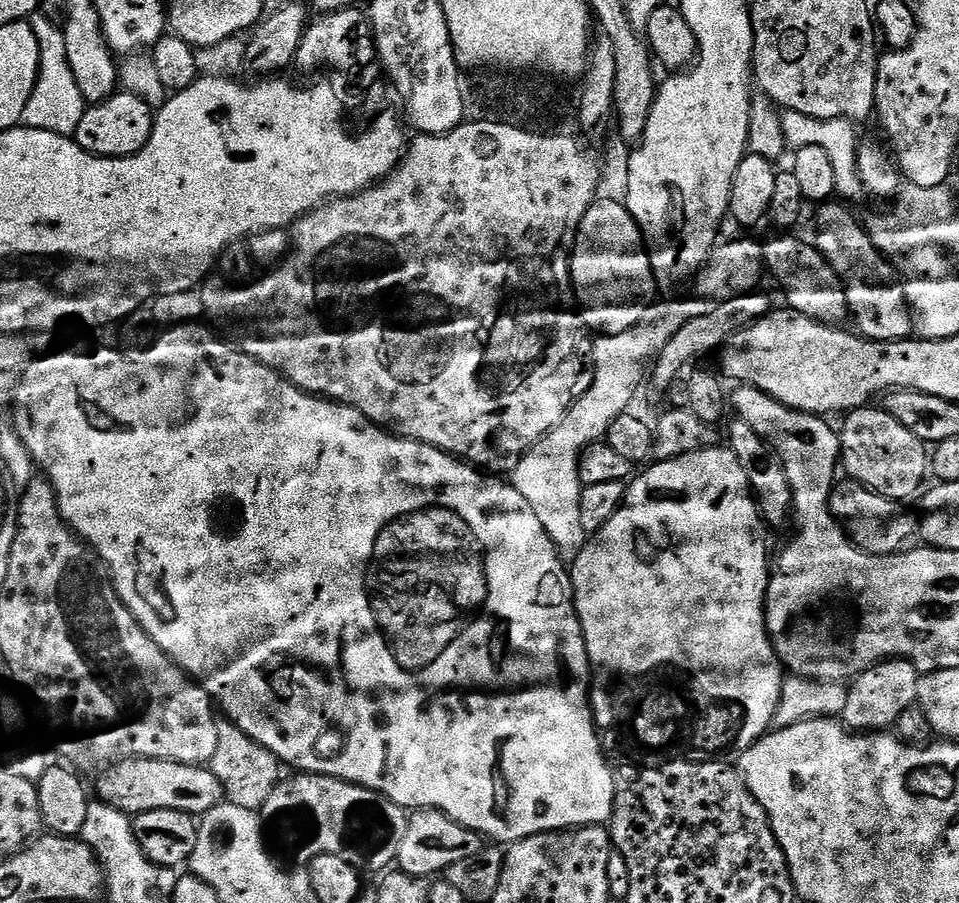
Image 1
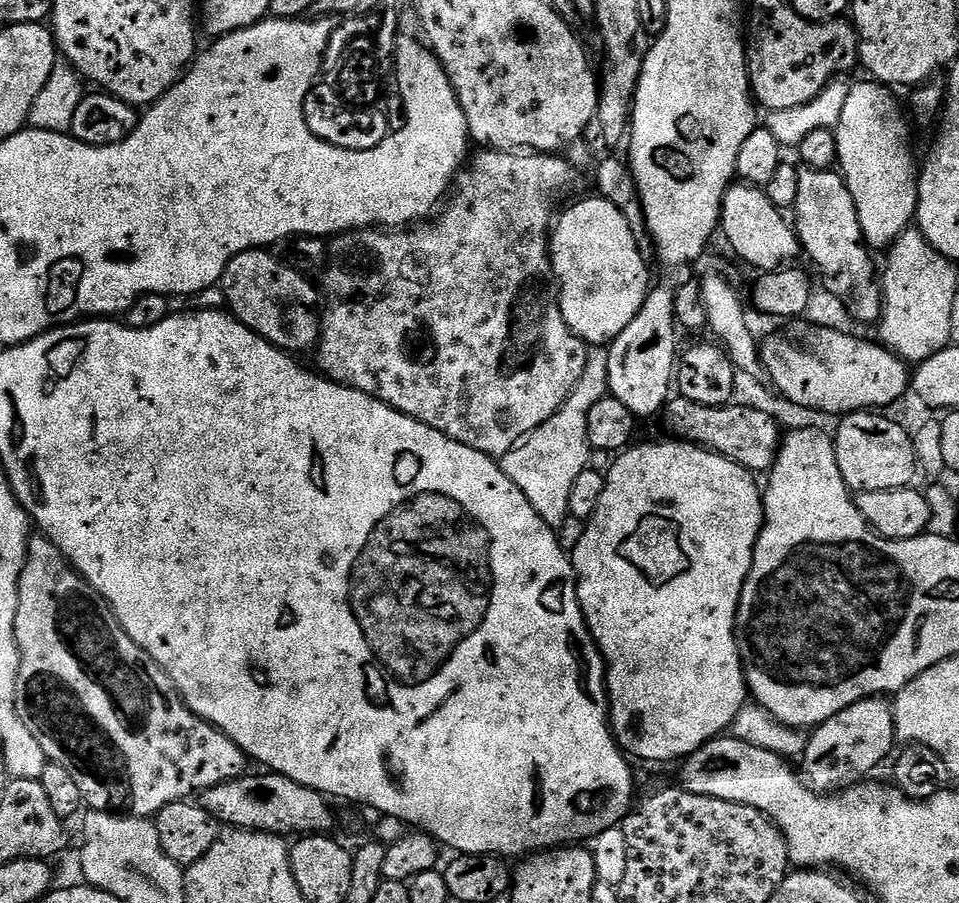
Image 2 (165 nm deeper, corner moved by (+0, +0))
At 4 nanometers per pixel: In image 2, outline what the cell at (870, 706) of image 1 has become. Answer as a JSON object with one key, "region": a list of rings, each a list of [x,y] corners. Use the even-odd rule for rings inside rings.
{"region":[[[871,696],[811,729],[808,745],[798,760],[798,775],[812,792],[838,792],[871,777],[868,775],[893,755],[897,744],[892,704],[885,697]]]}

